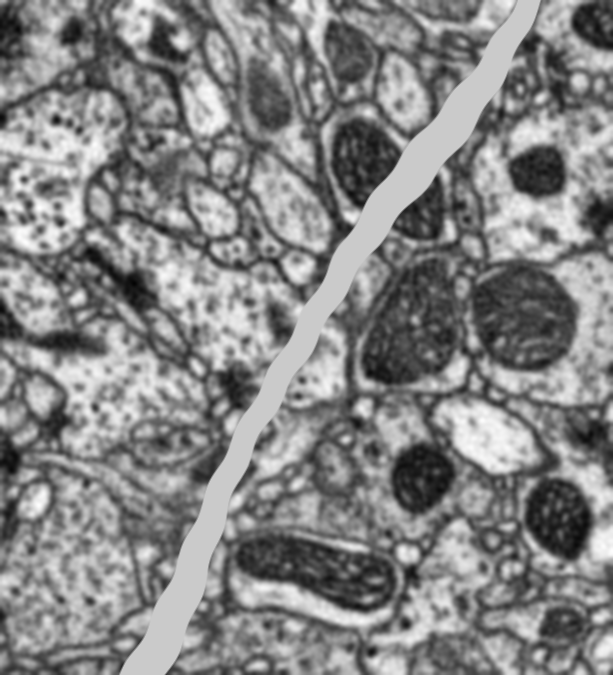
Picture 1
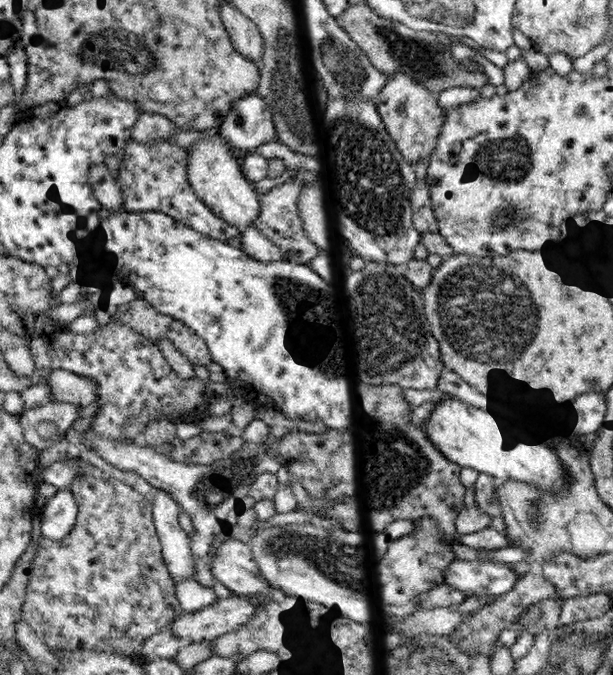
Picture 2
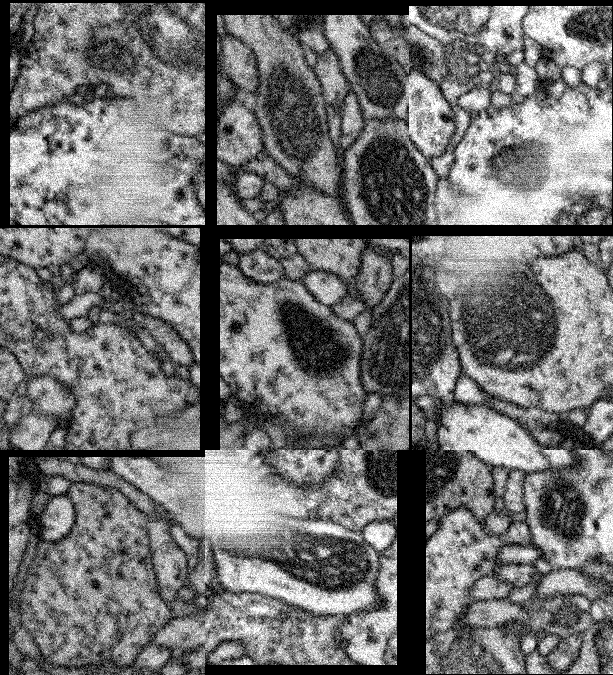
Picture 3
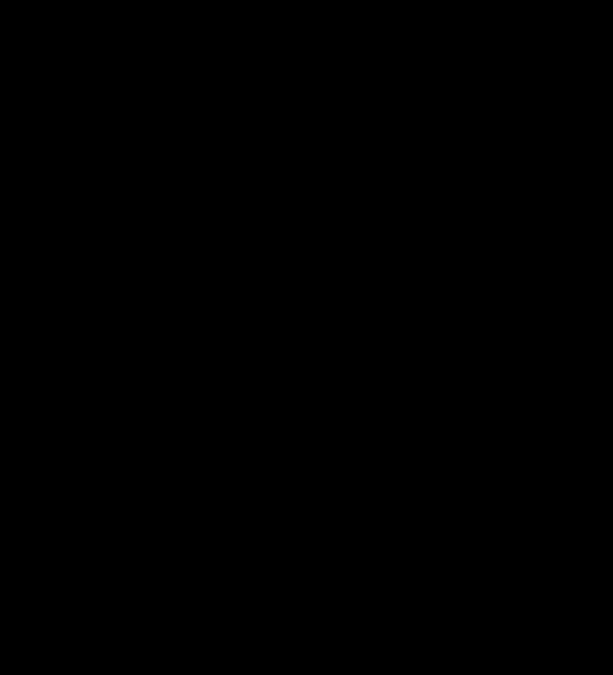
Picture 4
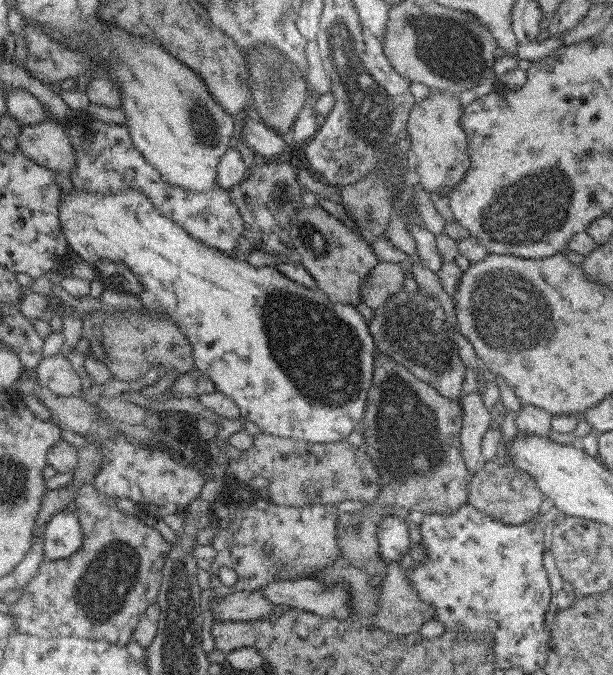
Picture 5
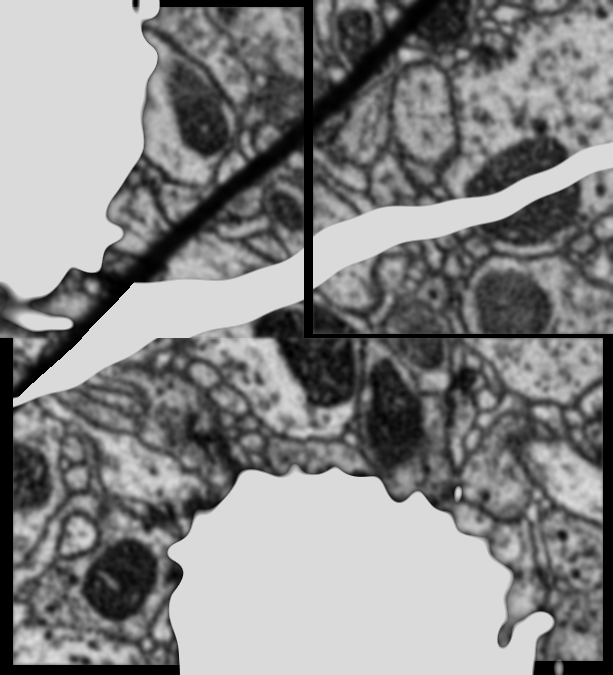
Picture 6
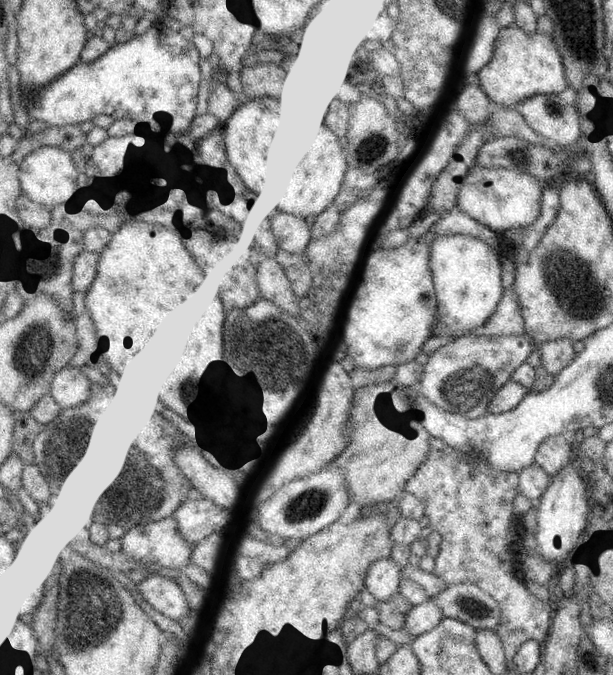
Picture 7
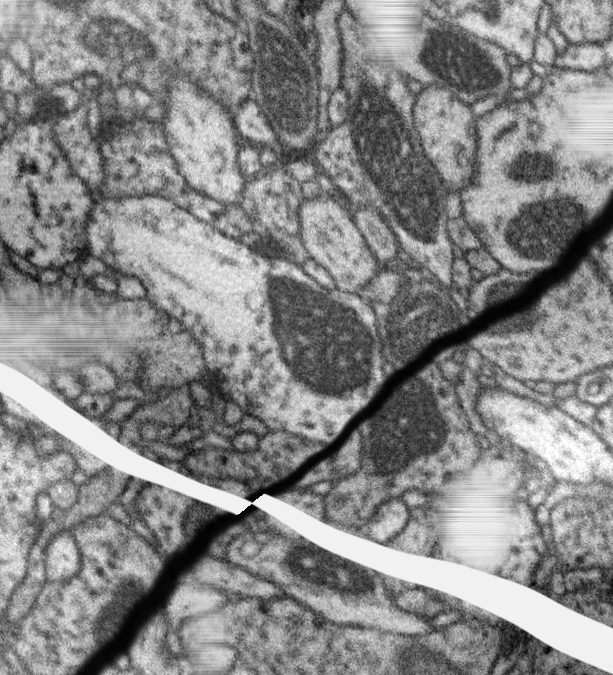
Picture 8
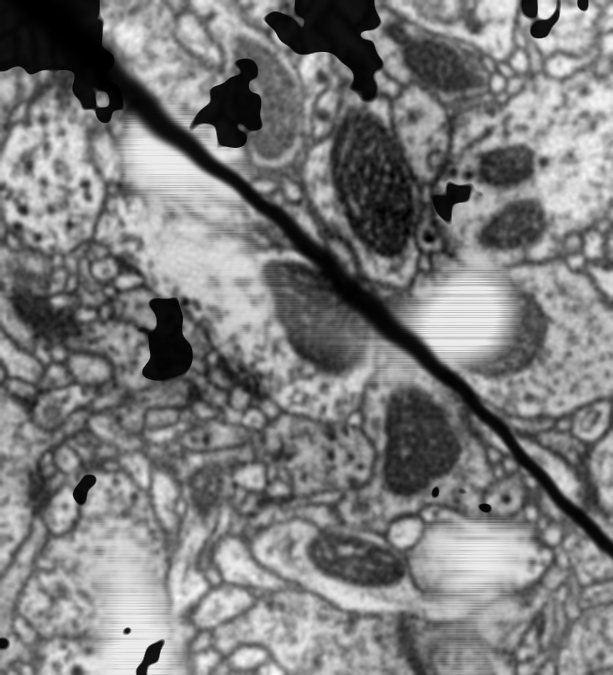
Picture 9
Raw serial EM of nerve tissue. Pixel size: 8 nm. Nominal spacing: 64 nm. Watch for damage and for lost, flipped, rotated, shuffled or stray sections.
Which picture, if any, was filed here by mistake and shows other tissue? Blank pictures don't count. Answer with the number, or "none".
7

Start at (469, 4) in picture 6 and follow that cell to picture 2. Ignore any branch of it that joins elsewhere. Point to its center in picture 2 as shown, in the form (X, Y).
(394, 48)

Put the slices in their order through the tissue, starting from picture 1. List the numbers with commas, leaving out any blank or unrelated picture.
1, 3, 2, 9, 8, 5, 6

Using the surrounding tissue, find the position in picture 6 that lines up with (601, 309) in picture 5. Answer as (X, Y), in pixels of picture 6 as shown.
(604, 306)

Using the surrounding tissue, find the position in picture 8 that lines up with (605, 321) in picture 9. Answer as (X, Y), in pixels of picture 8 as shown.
(598, 289)

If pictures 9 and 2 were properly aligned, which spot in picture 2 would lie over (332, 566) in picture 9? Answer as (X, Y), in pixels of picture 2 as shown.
(344, 575)

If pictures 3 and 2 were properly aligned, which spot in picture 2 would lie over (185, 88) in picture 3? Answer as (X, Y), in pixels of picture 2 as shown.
(194, 83)

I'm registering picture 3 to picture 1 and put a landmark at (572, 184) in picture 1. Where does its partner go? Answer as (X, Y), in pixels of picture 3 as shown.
(554, 180)

